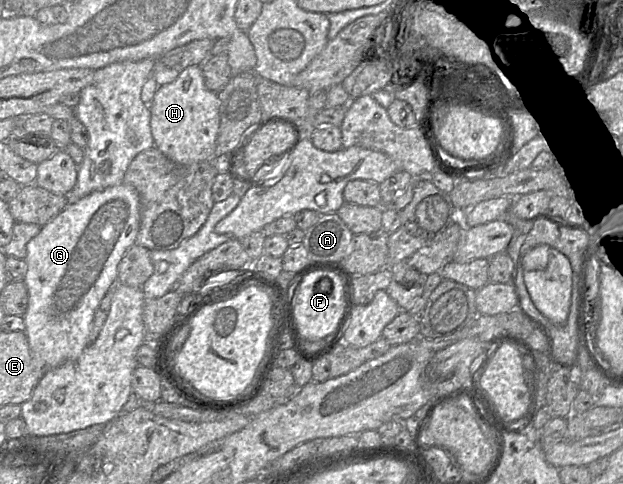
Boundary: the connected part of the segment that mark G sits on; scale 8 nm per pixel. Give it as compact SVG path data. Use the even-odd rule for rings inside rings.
M124 182L94 191L69 204L27 244L27 273L23 279L28 291L28 307L24 314L25 333L33 354L47 370L67 361L75 361L89 345L95 312L107 293L117 283L118 265L134 244L140 227L140 198L137 191Z

